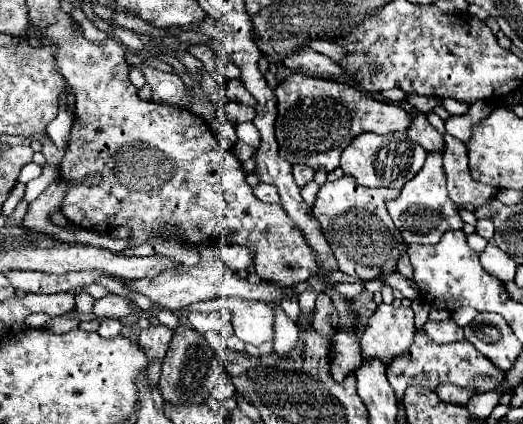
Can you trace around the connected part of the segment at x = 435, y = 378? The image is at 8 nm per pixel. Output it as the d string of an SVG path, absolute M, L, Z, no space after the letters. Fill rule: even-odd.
M417 331L411 347L403 355L397 355L397 359L393 359L391 365L387 367L387 379L395 389L398 403L402 403L407 385L423 385L435 389L437 385L451 383L457 387L471 387L477 393L483 393L503 385L505 373L497 371L497 367L493 367L489 359L485 359L469 341L437 345L423 331Z

